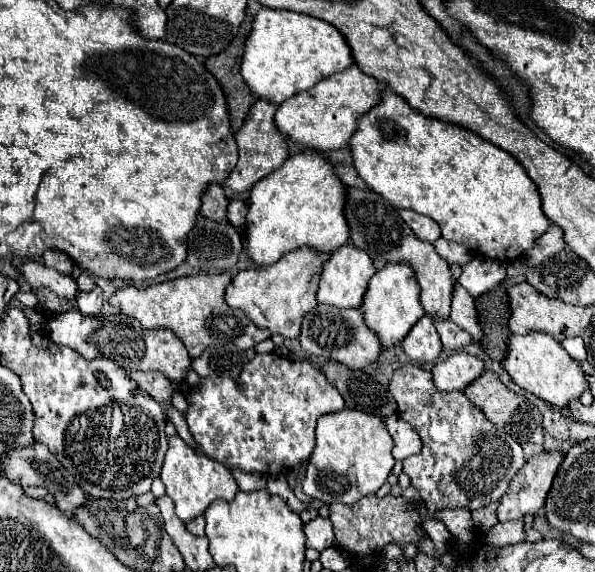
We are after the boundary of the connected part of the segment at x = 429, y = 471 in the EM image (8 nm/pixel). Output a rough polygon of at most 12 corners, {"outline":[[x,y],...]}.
{"outline":[[430,370],[388,390],[422,440],[404,472],[432,520],[498,502],[524,450]]}

